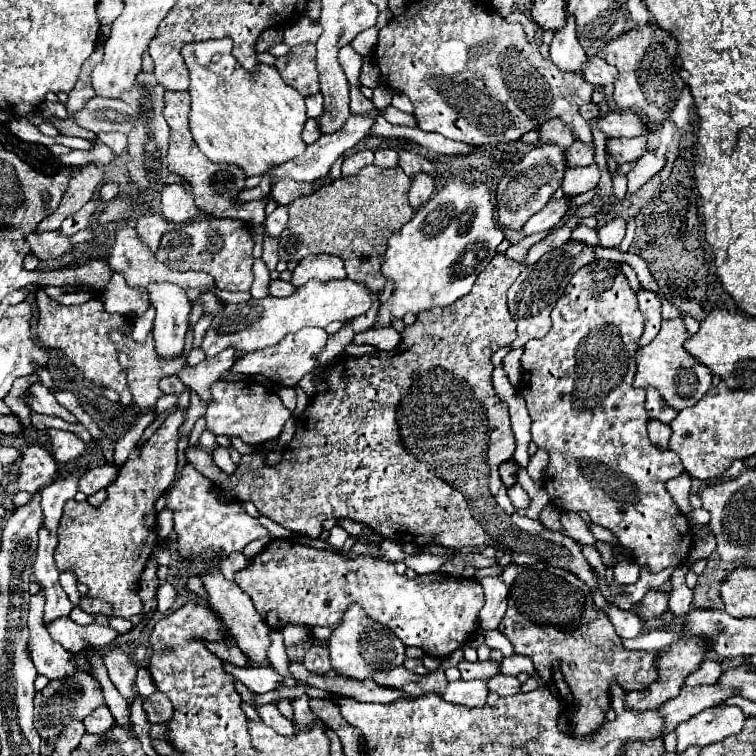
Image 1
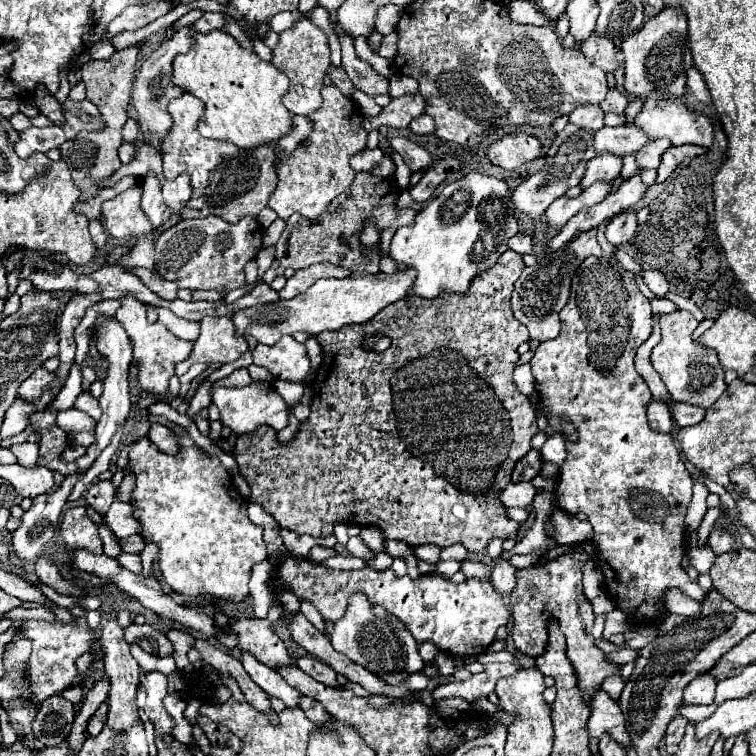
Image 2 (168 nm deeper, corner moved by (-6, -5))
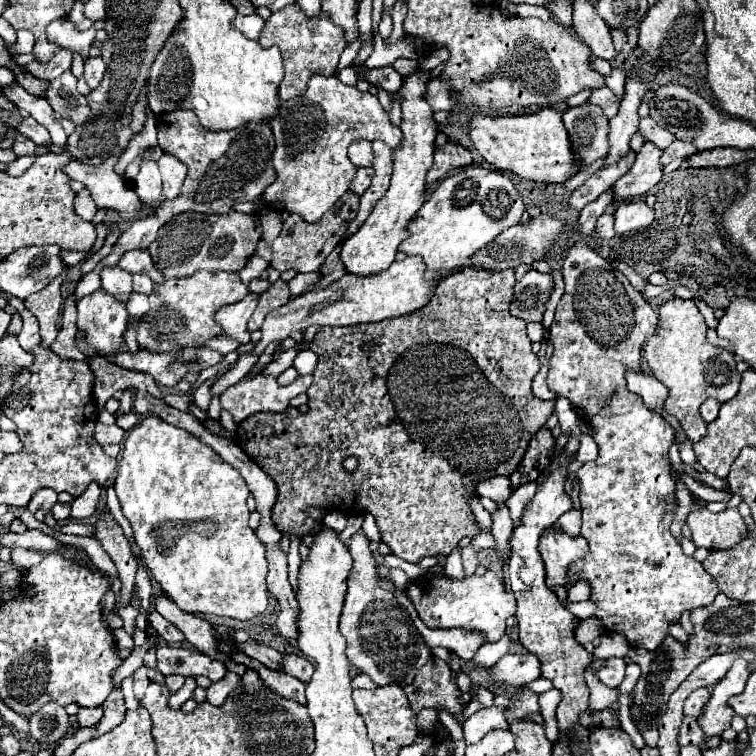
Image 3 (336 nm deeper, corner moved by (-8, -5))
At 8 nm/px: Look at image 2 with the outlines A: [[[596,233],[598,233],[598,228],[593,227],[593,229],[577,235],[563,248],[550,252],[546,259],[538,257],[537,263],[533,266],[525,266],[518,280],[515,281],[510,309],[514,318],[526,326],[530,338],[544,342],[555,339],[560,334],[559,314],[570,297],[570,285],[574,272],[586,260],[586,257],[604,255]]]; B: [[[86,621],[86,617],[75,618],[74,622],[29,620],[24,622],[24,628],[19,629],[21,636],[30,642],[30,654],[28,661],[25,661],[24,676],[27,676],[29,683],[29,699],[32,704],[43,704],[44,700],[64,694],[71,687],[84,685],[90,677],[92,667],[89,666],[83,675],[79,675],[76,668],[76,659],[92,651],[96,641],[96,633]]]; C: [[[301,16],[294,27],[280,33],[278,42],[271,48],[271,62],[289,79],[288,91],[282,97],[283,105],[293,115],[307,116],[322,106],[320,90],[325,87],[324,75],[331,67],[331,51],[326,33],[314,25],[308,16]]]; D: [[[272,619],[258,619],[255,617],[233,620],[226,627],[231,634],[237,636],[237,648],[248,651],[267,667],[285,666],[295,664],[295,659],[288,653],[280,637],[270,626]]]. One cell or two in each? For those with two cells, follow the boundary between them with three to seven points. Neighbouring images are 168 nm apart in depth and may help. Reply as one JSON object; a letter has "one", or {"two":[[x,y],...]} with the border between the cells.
{"A":"one","B":"one","C":"one","D":"one"}

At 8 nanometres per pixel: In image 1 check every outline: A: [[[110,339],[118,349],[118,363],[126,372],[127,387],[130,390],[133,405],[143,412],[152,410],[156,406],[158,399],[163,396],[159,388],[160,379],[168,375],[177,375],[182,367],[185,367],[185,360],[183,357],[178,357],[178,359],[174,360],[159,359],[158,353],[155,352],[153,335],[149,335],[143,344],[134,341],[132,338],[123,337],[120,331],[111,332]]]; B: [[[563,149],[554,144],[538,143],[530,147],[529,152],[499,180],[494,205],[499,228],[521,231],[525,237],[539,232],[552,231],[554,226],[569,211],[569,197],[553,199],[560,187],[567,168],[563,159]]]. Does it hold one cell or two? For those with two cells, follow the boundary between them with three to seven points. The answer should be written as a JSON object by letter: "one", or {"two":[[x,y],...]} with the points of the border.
{"A":"one","B":{"two":[[552,198],[523,224],[521,230]]}}

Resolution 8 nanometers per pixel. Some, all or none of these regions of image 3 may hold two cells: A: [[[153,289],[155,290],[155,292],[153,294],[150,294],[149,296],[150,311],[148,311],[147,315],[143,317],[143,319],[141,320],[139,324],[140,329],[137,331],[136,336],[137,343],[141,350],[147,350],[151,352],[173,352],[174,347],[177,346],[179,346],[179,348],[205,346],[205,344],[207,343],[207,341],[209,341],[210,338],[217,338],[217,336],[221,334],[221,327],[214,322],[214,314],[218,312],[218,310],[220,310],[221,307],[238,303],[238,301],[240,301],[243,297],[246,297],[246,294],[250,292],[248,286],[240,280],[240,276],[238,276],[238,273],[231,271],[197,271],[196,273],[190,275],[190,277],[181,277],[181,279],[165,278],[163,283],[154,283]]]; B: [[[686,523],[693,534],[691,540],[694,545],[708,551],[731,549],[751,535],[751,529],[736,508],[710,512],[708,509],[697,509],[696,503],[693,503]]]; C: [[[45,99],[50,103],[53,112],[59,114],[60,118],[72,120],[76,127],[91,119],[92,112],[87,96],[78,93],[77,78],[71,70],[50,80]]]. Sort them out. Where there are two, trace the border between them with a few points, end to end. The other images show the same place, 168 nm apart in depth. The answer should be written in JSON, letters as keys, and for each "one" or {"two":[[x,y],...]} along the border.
{"A":"one","B":"one","C":"one"}

